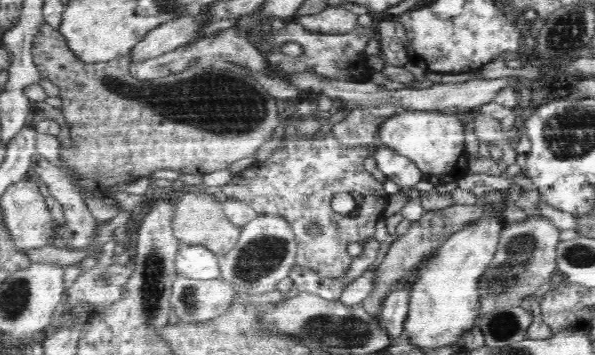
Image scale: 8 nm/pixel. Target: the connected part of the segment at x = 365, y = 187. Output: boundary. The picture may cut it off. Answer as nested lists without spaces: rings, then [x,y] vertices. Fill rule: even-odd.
[[[316,132],[312,138],[297,137],[297,133],[289,138],[289,142],[284,141],[279,148],[273,150],[271,157],[265,161],[256,161],[253,166],[248,166],[241,172],[232,174],[231,180],[221,186],[221,191],[229,199],[237,199],[251,205],[258,214],[273,214],[274,216],[283,216],[285,221],[293,230],[296,244],[298,247],[296,253],[296,266],[313,270],[323,278],[337,280],[347,276],[350,264],[354,259],[347,252],[347,247],[351,243],[359,243],[364,246],[367,240],[375,238],[375,227],[379,220],[383,219],[384,209],[389,200],[389,194],[383,189],[383,183],[377,181],[371,173],[363,168],[363,160],[369,155],[370,146],[364,145],[359,148],[347,148],[344,144],[337,142],[337,139],[330,133],[320,135]],[[341,192],[359,192],[361,198],[364,198],[360,205],[357,205],[353,211],[359,214],[351,217],[351,214],[343,216],[337,214],[331,208],[331,200],[335,194]],[[311,226],[319,226],[322,231],[319,235],[311,236]]]

